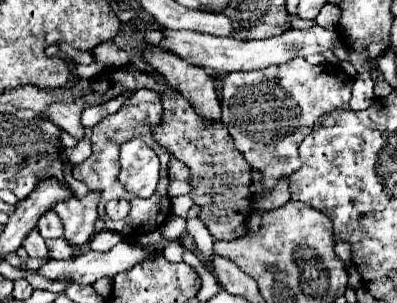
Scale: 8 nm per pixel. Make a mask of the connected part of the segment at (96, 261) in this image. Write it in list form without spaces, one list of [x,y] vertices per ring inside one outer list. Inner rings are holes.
[[[121,241],[107,253],[85,251],[67,261],[49,259],[41,269],[37,269],[37,273],[47,279],[59,279],[67,275],[75,283],[93,285],[101,277],[115,277],[117,273],[131,269],[133,265],[151,257],[153,253],[159,253],[159,251],[147,251],[143,247],[135,247]]]

